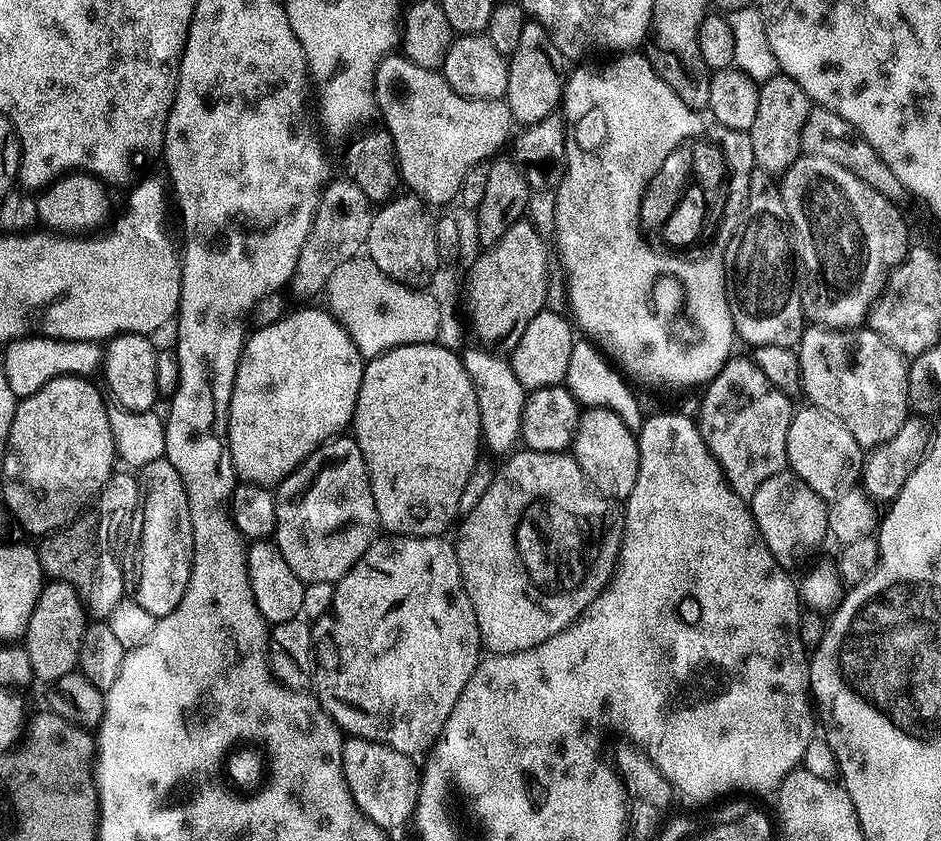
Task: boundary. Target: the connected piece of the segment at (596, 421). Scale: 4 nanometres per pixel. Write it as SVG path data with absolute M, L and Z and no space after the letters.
M584 408L570 452L576 457L589 484L601 496L612 502L627 501L634 490L634 482L638 482L640 446L637 433L630 431L617 413L609 408Z

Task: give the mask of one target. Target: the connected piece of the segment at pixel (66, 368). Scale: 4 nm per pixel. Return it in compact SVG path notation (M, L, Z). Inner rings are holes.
M24 336L20 340L12 340L3 349L2 366L6 370L6 382L10 382L10 390L17 398L23 398L42 390L46 382L59 376L81 376L92 378L101 371L104 362L104 348L95 340L55 340L49 336Z

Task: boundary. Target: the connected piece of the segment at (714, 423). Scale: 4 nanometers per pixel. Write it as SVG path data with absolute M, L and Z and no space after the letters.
M729 358L719 374L708 381L698 410L698 427L728 485L739 496L750 498L762 482L788 468L786 434L794 400L782 394L750 358L736 359Z

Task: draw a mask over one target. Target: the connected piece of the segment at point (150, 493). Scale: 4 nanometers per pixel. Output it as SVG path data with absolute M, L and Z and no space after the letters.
M167 458L150 462L142 469L142 503L138 509L139 516L140 569L136 572L134 598L138 606L143 606L151 616L159 618L170 614L182 602L194 562L194 526L190 526L190 502L186 502L186 486L182 486L178 470L170 466Z

